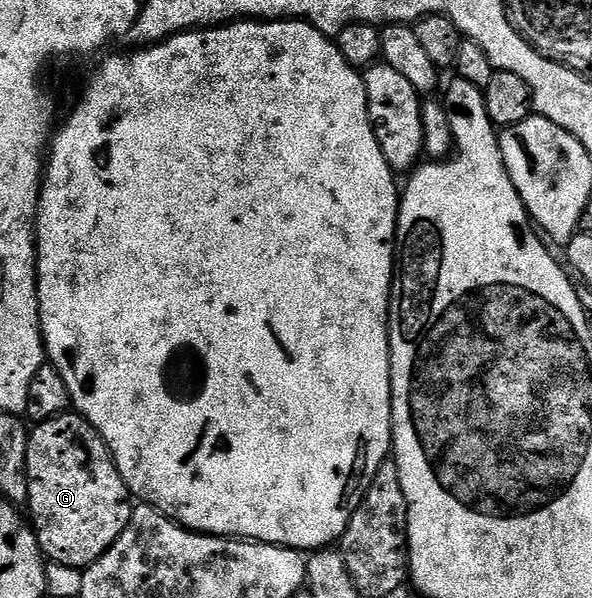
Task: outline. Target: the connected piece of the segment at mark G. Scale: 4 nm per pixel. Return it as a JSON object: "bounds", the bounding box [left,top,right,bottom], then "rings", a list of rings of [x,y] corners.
{"bounds":[25,413,133,569],"rings":[[[78,413],[58,415],[30,428],[27,437],[27,480],[29,497],[25,507],[31,510],[29,522],[39,542],[39,550],[52,563],[86,569],[111,548],[129,525],[133,496],[105,441],[97,429],[93,429],[91,422]]]}

